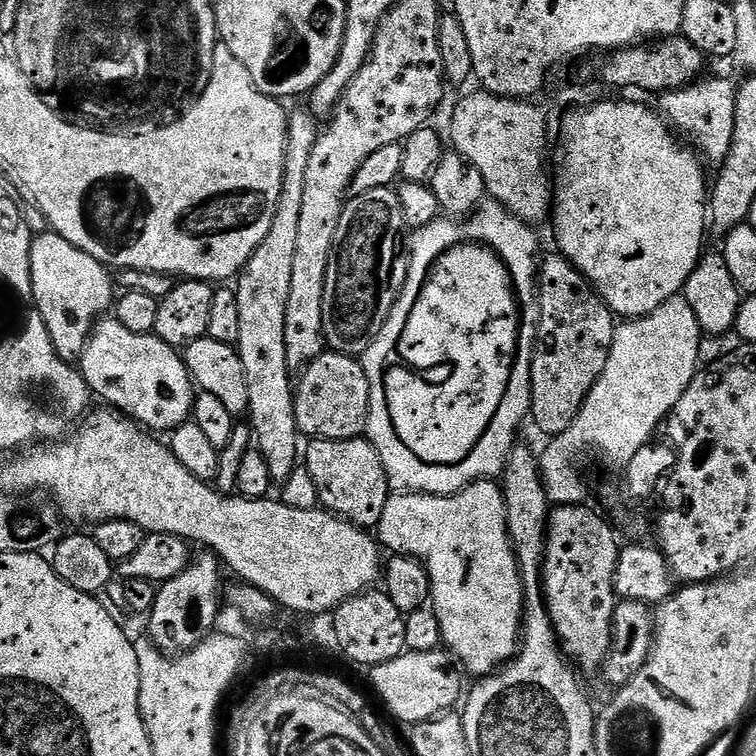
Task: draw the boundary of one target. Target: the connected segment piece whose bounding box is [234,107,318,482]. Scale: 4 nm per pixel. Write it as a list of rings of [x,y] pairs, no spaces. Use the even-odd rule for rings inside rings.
[[[307,107],[289,115],[282,198],[278,202],[278,211],[274,214],[274,222],[266,238],[262,238],[258,250],[254,250],[234,284],[238,298],[238,342],[234,347],[242,358],[242,370],[246,370],[247,415],[252,416],[250,427],[255,451],[266,458],[273,482],[290,478],[302,456],[302,433],[294,418],[294,376],[286,362],[286,302],[290,295],[290,277],[298,246],[298,221],[302,215],[306,166],[310,162],[310,150],[314,150],[317,135],[317,117]]]

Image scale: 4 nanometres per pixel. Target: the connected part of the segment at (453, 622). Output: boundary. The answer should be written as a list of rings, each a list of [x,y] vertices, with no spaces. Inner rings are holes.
[[[485,478],[467,484],[460,492],[449,496],[431,496],[425,492],[402,492],[389,495],[386,510],[382,510],[378,540],[389,553],[398,556],[413,556],[423,564],[426,574],[430,578],[430,607],[438,618],[438,626],[442,626],[442,644],[458,661],[459,667],[472,678],[483,678],[504,667],[519,651],[522,639],[524,615],[524,584],[521,582],[520,568],[517,565],[516,552],[512,548],[512,541],[508,536],[508,523],[506,522],[506,506],[504,505],[504,489],[495,479]]]

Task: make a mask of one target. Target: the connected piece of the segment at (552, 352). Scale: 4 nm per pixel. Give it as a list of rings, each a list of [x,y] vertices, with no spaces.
[[[553,254],[545,260],[543,257],[538,264],[539,274],[540,304],[538,300],[538,315],[534,320],[534,343],[530,348],[532,358],[530,420],[531,423],[536,423],[538,431],[545,432],[548,438],[555,438],[561,436],[572,425],[574,418],[578,418],[590,390],[606,370],[606,362],[610,358],[618,324],[612,309],[601,298],[599,292],[565,256]]]

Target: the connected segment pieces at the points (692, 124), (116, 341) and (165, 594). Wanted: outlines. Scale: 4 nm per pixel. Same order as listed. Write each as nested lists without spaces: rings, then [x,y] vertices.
[[[701,78],[694,84],[688,84],[685,88],[675,88],[672,92],[663,93],[659,97],[658,108],[665,121],[681,137],[689,136],[693,140],[691,143],[695,151],[705,161],[723,162],[730,150],[730,142],[734,138],[736,88],[728,80],[708,79]]]
[[[115,318],[101,319],[92,329],[92,335],[88,337],[88,345],[80,354],[78,371],[88,384],[93,397],[101,396],[108,403],[105,405],[111,406],[117,413],[134,418],[137,424],[153,433],[168,434],[179,424],[189,423],[192,407],[198,395],[192,383],[192,375],[184,365],[183,355],[166,342],[159,340],[155,334],[133,334]]]
[[[211,551],[193,555],[186,570],[178,578],[170,578],[159,585],[152,611],[147,613],[148,632],[153,644],[169,654],[183,654],[198,646],[216,627],[220,613],[220,568],[222,564]]]

